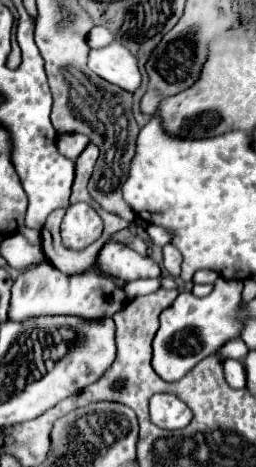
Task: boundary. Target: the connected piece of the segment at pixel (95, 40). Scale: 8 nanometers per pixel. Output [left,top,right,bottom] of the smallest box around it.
[88,26,114,48]

